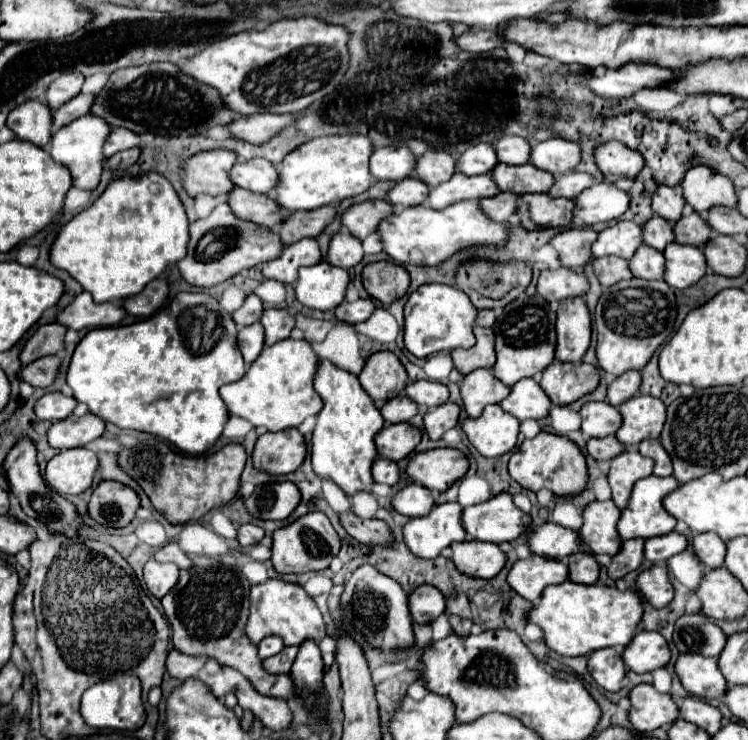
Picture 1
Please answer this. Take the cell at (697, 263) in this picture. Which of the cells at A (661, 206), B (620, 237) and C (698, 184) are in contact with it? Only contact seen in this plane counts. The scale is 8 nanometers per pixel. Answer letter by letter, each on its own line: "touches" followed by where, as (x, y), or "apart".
A: apart
B: apart
C: apart

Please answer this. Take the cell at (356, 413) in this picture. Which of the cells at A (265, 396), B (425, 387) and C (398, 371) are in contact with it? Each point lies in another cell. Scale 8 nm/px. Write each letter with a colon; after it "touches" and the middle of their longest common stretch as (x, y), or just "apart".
A: touches (315, 389)
B: apart
C: touches (364, 390)

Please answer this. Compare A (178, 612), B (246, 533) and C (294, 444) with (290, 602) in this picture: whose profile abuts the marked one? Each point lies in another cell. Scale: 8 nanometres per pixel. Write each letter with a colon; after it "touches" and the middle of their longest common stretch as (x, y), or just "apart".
A: touches (248, 636)
B: apart
C: apart

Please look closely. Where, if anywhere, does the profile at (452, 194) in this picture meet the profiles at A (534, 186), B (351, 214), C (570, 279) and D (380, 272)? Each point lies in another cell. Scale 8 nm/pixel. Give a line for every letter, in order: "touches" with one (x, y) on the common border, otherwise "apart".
A: touches (493, 182)
B: apart
C: apart
D: apart

